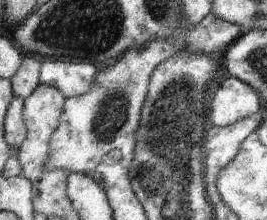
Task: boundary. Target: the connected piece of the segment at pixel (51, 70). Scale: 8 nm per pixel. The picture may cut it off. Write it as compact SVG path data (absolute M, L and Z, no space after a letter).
M48 58L42 60L39 83L59 89L65 99L81 97L91 91L98 70L89 62Z

